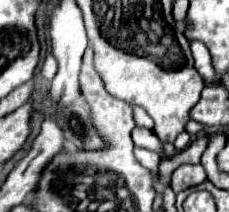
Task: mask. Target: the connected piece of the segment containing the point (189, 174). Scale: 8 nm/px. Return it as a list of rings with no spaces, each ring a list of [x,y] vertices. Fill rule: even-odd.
[[[180,165],[174,173],[172,173],[172,181],[170,187],[174,193],[180,193],[188,187],[196,187],[206,179],[204,167],[202,165]]]

